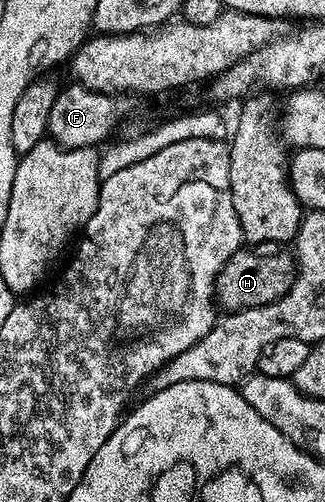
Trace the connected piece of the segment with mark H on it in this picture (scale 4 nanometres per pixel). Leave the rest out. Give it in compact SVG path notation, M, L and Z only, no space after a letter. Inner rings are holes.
M243 247L224 263L214 284L214 300L226 313L264 307L279 301L292 287L296 276L296 258L286 247Z

